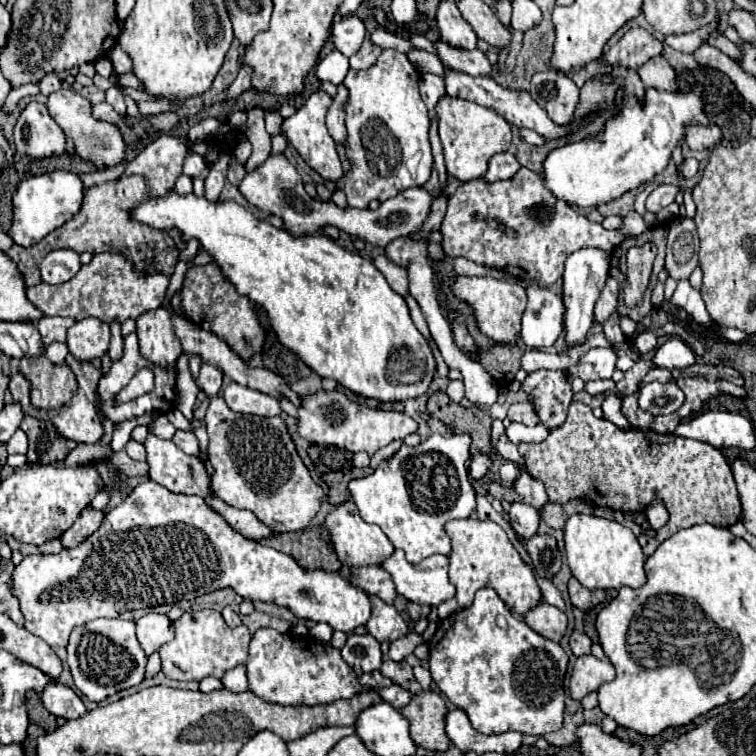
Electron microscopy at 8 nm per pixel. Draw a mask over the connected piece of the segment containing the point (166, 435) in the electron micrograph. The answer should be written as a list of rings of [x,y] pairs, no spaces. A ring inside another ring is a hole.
[[[159,415],[159,417],[153,419],[151,423],[157,423],[157,437],[161,437],[161,439],[171,439],[177,431],[165,415]]]

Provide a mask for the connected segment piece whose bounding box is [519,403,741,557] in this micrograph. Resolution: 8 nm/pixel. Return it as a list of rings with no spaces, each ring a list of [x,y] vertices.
[[[571,403],[567,421],[561,427],[549,431],[549,437],[543,443],[521,443],[519,455],[525,461],[527,473],[545,485],[551,503],[563,505],[573,499],[585,499],[595,507],[599,505],[627,513],[627,511],[645,511],[645,507],[651,505],[655,499],[663,501],[669,513],[669,521],[657,531],[657,537],[647,543],[647,547],[643,549],[645,557],[653,555],[653,551],[665,539],[669,539],[681,529],[699,523],[731,527],[733,523],[741,521],[739,491],[735,487],[731,467],[727,465],[727,459],[719,449],[703,441],[677,437],[673,433],[655,433],[651,429],[635,429],[635,427],[629,427],[627,431],[619,429],[607,419],[597,419],[591,407],[585,403]]]

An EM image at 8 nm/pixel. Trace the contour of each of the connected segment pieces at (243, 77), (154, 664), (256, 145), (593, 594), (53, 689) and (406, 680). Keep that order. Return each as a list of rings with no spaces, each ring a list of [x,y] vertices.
[[[243,67],[239,71],[239,75],[235,77],[235,81],[227,87],[227,99],[235,99],[235,97],[239,97],[243,91],[247,91],[251,87],[251,73],[253,71],[249,67]]]
[[[151,653],[151,655],[147,657],[145,677],[147,677],[147,679],[151,679],[151,677],[155,677],[159,671],[161,671],[161,659],[159,659],[159,655],[157,655],[157,653]]]
[[[261,107],[251,109],[247,115],[249,115],[249,119],[245,125],[245,135],[253,145],[253,153],[245,163],[245,171],[249,173],[249,171],[255,171],[261,163],[265,163],[265,159],[269,157],[271,137],[265,131],[265,111]]]
[[[573,577],[569,581],[569,597],[571,597],[571,603],[577,609],[589,611],[589,609],[593,609],[597,603],[601,603],[605,599],[605,593],[603,591],[589,591]]]
[[[49,681],[45,685],[41,693],[41,703],[51,715],[63,717],[63,719],[77,719],[87,713],[81,697],[71,687],[59,681]]]
[[[385,659],[385,661],[383,661],[383,667],[381,667],[381,673],[383,673],[385,677],[393,679],[393,683],[397,683],[397,685],[401,685],[401,687],[405,687],[405,689],[409,689],[411,681],[415,679],[415,677],[413,677],[413,669],[409,667],[407,661],[399,661],[399,663],[397,663],[397,661]]]

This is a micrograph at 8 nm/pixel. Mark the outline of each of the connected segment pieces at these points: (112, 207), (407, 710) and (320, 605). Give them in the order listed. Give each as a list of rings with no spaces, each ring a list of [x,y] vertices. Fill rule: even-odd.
[[[131,175],[131,177],[123,177],[123,179],[107,181],[103,185],[89,187],[89,189],[85,189],[85,201],[83,201],[81,211],[71,221],[67,221],[63,227],[55,229],[51,235],[47,235],[43,241],[35,243],[31,247],[13,245],[9,249],[9,257],[17,263],[19,271],[25,277],[25,283],[29,287],[41,283],[39,265],[41,265],[43,257],[55,249],[73,249],[75,253],[89,251],[93,255],[103,253],[103,251],[121,251],[125,257],[129,257],[133,261],[135,267],[145,267],[145,269],[155,267],[157,271],[167,273],[167,251],[177,251],[169,233],[155,231],[149,225],[143,225],[143,223],[137,223],[131,219],[133,207],[137,207],[137,203],[143,203],[145,199],[149,199],[149,187],[147,187],[145,179],[141,179],[141,175]],[[145,237],[149,237],[149,241],[155,243],[155,247],[149,247]]]
[[[433,691],[413,695],[411,703],[401,709],[401,715],[411,723],[411,739],[415,745],[437,753],[449,749],[451,741],[445,733],[447,711],[445,701]]]
[[[151,479],[139,483],[119,507],[109,511],[101,527],[79,547],[63,549],[59,555],[25,557],[13,571],[13,595],[21,603],[25,629],[51,647],[65,647],[75,625],[85,625],[97,617],[117,617],[121,611],[195,599],[225,587],[235,589],[243,599],[285,607],[299,619],[311,619],[315,623],[325,621],[343,633],[353,633],[353,629],[365,625],[371,615],[367,593],[351,585],[341,573],[303,569],[291,555],[243,537],[219,513],[215,513],[203,497],[171,493],[167,487],[161,487]]]

